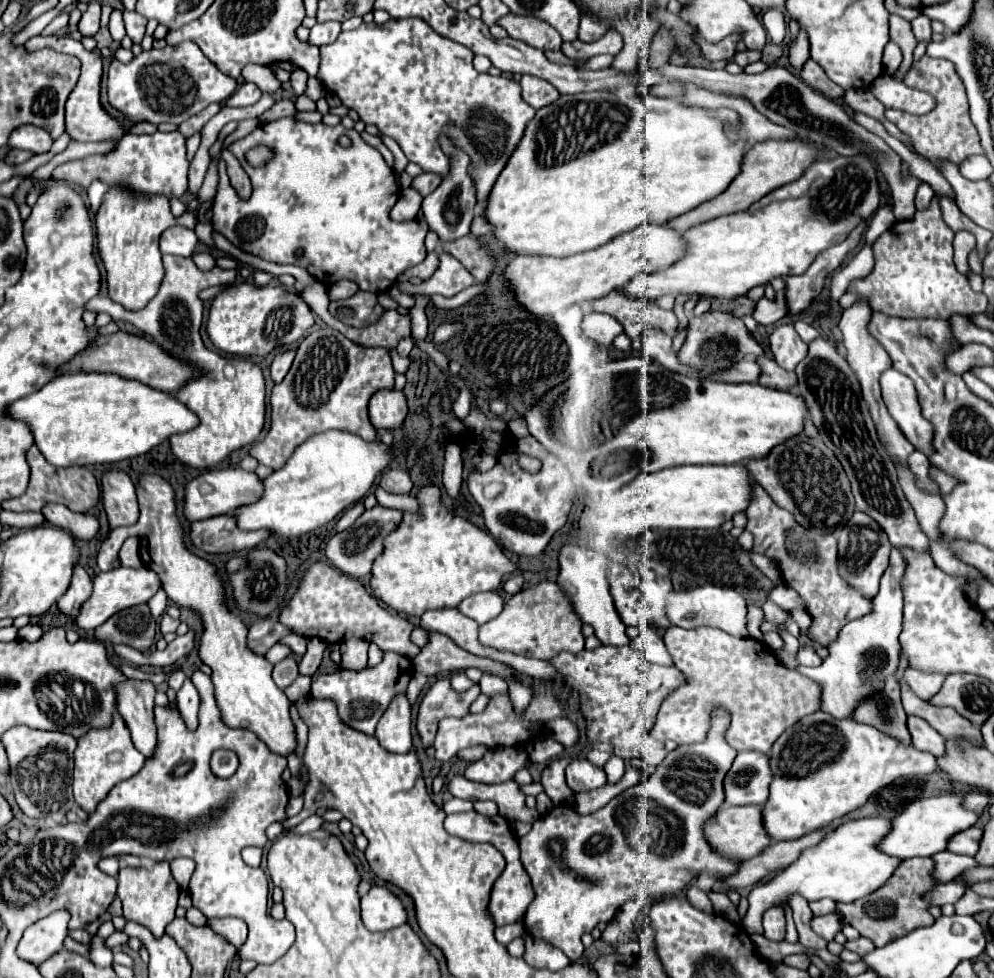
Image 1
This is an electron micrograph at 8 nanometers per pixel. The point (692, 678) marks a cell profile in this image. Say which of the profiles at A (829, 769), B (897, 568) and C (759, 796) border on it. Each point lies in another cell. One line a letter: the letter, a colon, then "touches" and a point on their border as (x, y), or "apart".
A: touches (789, 727)
B: touches (815, 682)
C: touches (753, 750)

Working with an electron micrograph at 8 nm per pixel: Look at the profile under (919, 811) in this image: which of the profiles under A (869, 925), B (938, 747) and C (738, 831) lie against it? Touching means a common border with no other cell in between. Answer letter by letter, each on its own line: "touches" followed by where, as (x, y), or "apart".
A: touches (917, 856)
B: apart
C: apart

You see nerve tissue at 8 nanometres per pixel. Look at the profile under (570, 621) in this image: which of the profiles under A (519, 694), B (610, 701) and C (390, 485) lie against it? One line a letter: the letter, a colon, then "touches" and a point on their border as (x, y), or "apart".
A: apart
B: touches (567, 652)
C: apart

